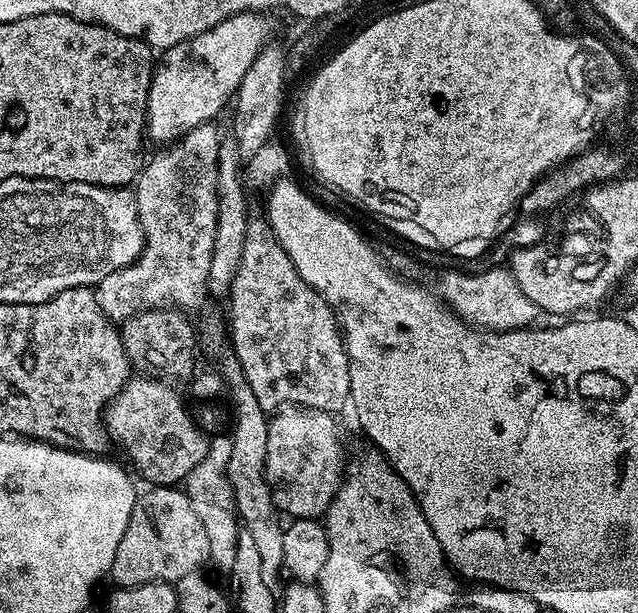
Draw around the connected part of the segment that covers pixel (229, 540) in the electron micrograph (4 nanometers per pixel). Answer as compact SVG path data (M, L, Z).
M219 434L210 439L205 458L190 471L183 483L183 491L193 503L193 510L201 518L201 524L208 535L210 546L210 563L223 570L228 569L234 561L237 538L241 531L241 522L236 510L235 495L228 480L228 464L233 452L230 435Z

